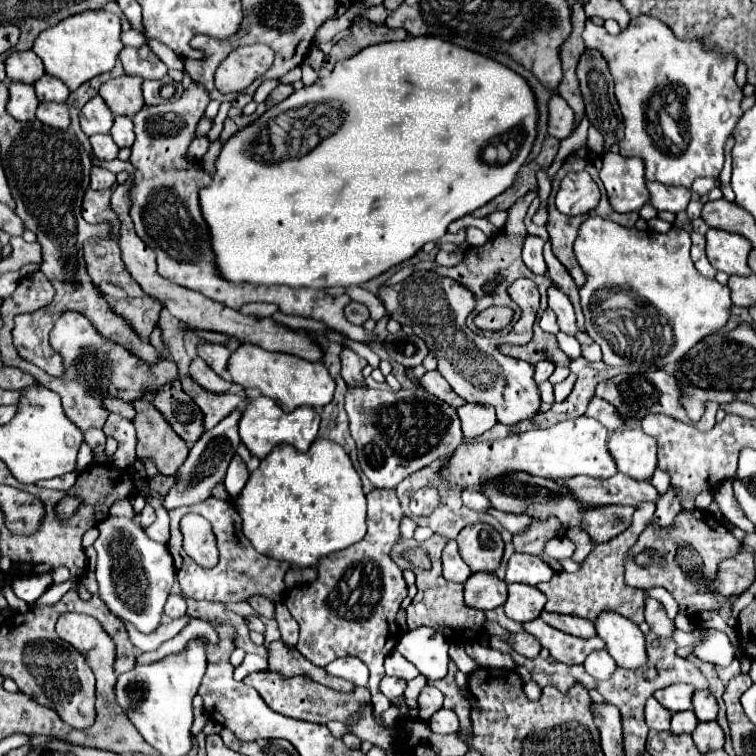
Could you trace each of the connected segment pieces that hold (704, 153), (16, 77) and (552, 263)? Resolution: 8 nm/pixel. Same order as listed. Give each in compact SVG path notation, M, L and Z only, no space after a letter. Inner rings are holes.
M637 17L631 19L629 27L619 35L609 35L605 27L597 27L591 19L585 21L583 41L587 49L597 49L609 63L609 71L615 79L615 97L625 121L625 137L619 143L619 153L623 157L639 157L645 163L645 179L659 181L663 185L683 185L691 187L697 177L717 177L723 169L723 145L737 121L741 119L741 99L743 91L735 83L737 57L733 53L717 53L705 47L701 39L677 39L673 31L655 17ZM659 99L683 99L683 121L685 121L685 147L675 145L667 139L659 125L659 113L655 103Z
M13 51L7 57L5 67L7 67L7 79L21 83L35 83L45 73L41 59L33 51Z
M547 241L545 243L545 263L547 263L547 273L551 277L551 281L561 289L565 291L569 297L571 297L571 303L573 303L576 319L579 320L579 326L582 326L582 331L585 331L585 318L580 305L579 288L575 287L575 281L571 279L571 275L567 273L567 269L559 263L559 259L553 255L551 251L551 243Z

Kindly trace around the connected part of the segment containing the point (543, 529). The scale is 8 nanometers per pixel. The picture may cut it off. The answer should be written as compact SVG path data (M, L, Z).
M547 517L547 519L531 519L531 525L527 527L527 531L523 531L521 535L513 535L513 545L515 551L519 553L531 553L541 557L553 571L561 571L561 563L553 557L545 555L545 543L549 539L553 539L557 535L557 531L563 525L559 523L557 517Z

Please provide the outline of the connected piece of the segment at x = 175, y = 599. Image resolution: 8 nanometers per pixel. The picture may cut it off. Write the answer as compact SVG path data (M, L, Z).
M169 595L167 603L165 603L165 615L171 619L183 617L187 613L187 603L183 595Z

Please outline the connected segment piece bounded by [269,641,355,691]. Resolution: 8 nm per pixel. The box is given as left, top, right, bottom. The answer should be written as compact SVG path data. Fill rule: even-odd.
M281 641L271 643L271 647L269 647L269 669L275 673L281 673L283 677L305 675L335 691L353 691L355 689L355 685L351 681L327 675L325 669L315 667L311 661L303 659L303 655L299 655L299 651L291 651L291 647L287 647Z

